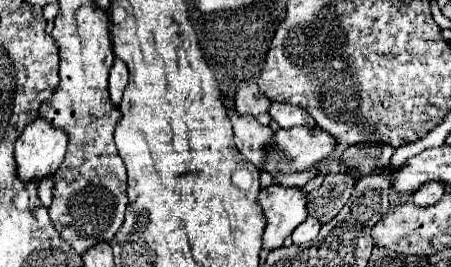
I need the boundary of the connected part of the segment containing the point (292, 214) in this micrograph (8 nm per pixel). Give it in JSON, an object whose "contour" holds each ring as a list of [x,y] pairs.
{"contour":[[[271,185],[261,189],[257,203],[267,219],[263,233],[263,249],[277,249],[283,245],[285,237],[307,217],[305,193],[301,189],[285,189]]]}

